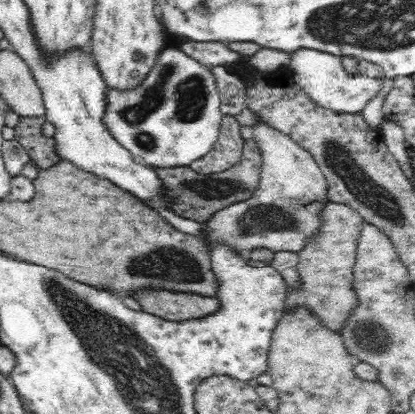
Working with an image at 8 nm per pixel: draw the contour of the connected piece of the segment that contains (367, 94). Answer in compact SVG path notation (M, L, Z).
M310 48L294 50L290 54L290 61L287 66L293 74L296 86L300 86L305 94L319 106L335 112L359 114L365 108L365 105L373 100L381 90L382 77L349 74L343 68L341 57L328 52Z

